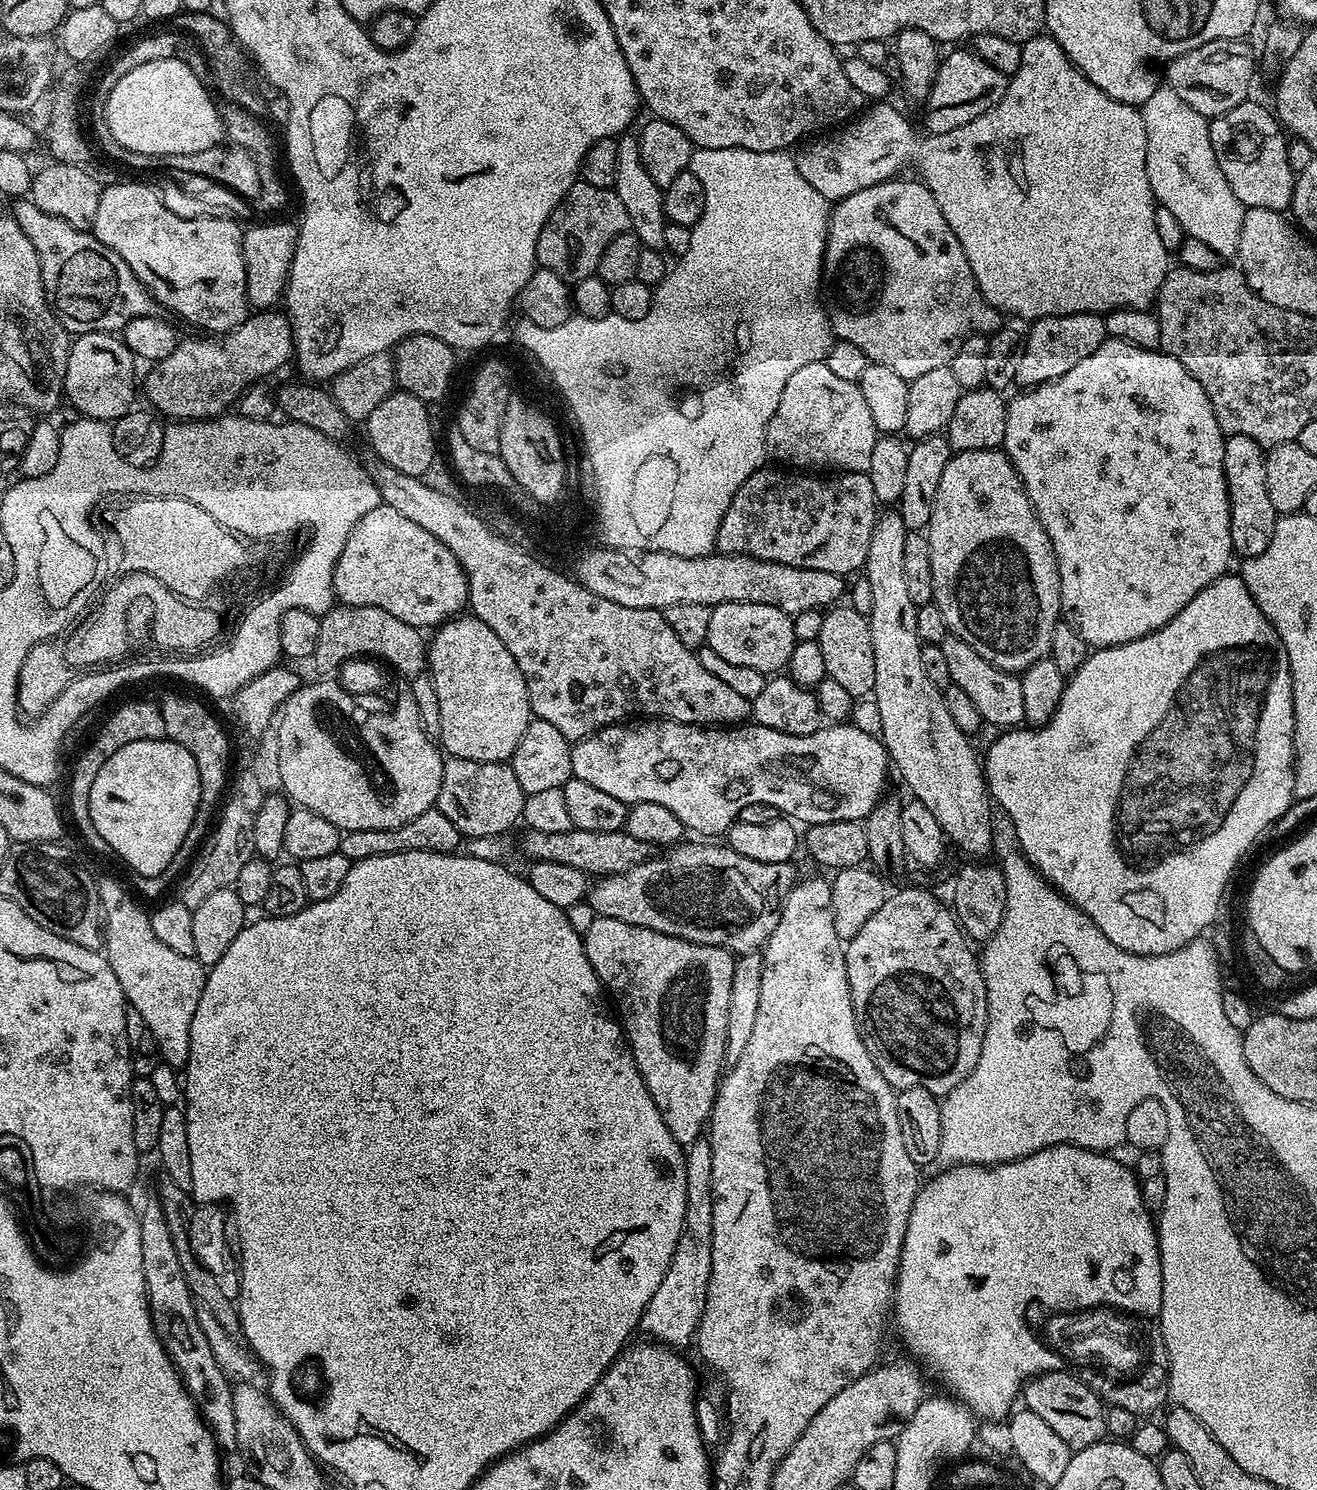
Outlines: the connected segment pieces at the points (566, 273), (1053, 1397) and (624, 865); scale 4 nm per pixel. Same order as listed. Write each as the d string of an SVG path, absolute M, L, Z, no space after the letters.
M577 182L548 215L538 234L537 265L558 274L558 278L567 280L569 285L577 284L582 278L596 275L602 250L606 250L606 246L610 246L618 234L629 231L631 227L632 220L613 189Z
M1067 1370L1044 1372L1040 1376L1034 1376L1022 1389L1023 1407L1038 1414L1038 1418L1046 1421L1054 1429L1054 1434L1058 1434L1058 1438L1062 1438L1062 1442L1066 1442L1066 1446L1074 1450L1101 1443L1105 1439L1106 1404L1101 1397L1100 1400L1078 1377L1071 1376Z
M572 828L562 834L542 834L525 831L524 852L529 861L559 862L562 866L574 866L574 870L582 870L589 877L599 878L613 872L624 872L641 864L653 855L653 845L634 838L626 831L607 832L606 830L582 830Z

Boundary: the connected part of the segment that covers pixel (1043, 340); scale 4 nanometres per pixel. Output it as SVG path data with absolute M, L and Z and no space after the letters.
M1095 312L1047 316L1031 321L1026 328L1022 363L1018 365L1016 384L1027 390L1062 378L1062 374L1078 366L1082 358L1094 354L1094 350L1098 350L1098 346L1102 346L1107 339L1109 334L1104 325L1104 316Z

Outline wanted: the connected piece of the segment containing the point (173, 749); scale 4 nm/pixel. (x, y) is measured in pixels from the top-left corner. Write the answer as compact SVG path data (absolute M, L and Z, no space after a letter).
M143 743L124 748L112 760L103 763L90 789L90 810L92 820L96 820L96 828L100 828L100 832L104 832L104 840L112 844L111 855L125 860L133 873L160 872L160 868L168 864L168 856L176 852L176 844L182 844L186 834L190 834L199 805L198 768L193 767L192 757L183 748L173 744Z

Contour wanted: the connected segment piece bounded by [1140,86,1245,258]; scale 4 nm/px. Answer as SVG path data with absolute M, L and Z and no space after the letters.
M1167 86L1156 88L1140 113L1146 122L1146 178L1150 178L1157 205L1178 218L1185 236L1206 242L1221 258L1235 257L1245 207L1230 190L1230 182L1226 182L1226 174L1222 174L1222 166L1214 158L1209 117L1198 114L1194 106L1182 102Z

